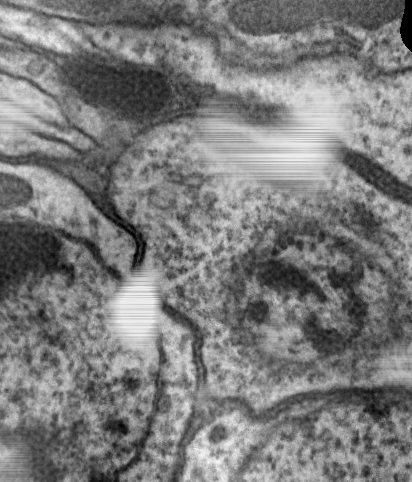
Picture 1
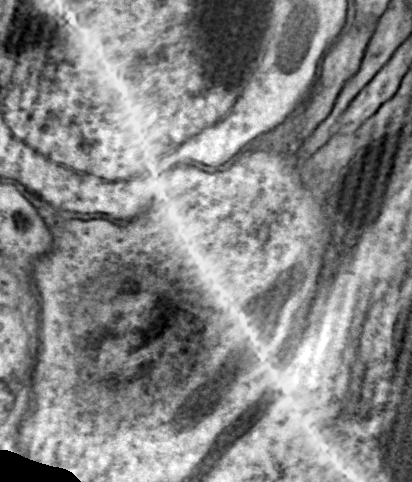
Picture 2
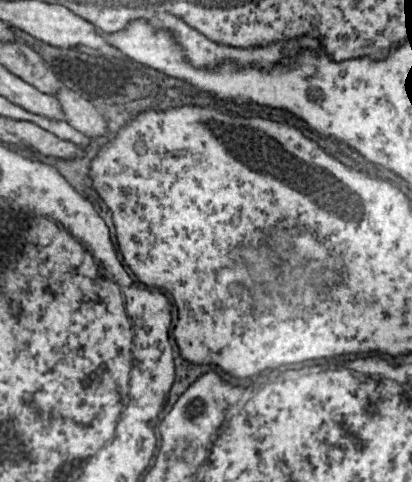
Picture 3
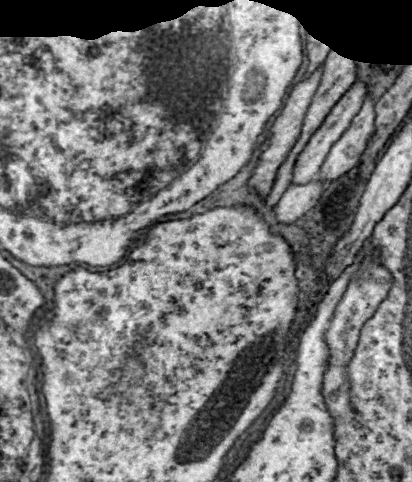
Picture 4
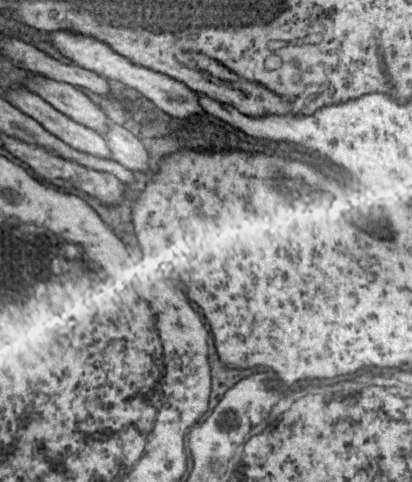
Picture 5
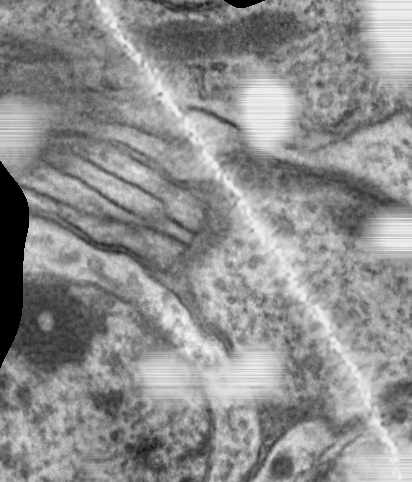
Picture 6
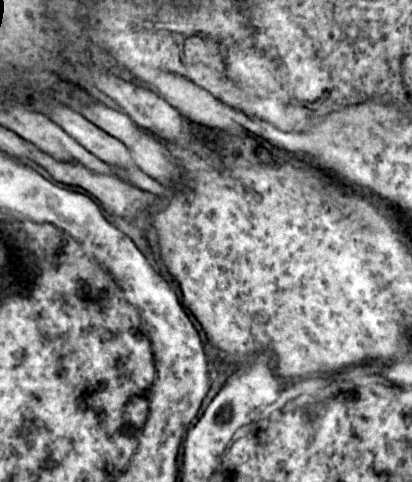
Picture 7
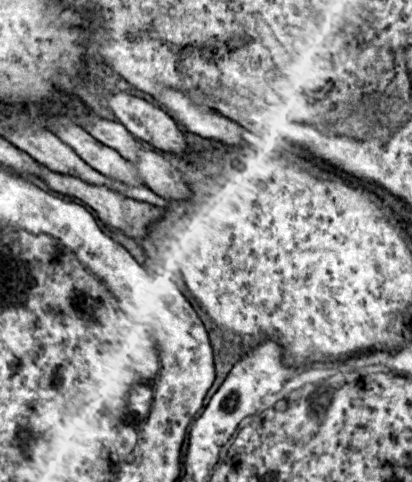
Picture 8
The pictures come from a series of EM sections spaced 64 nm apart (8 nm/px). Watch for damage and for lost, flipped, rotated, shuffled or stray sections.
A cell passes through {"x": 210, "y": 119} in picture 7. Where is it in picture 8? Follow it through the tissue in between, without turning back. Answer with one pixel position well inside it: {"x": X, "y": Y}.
{"x": 221, "y": 130}

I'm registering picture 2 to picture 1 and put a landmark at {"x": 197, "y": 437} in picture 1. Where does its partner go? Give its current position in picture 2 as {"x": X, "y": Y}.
{"x": 21, "y": 199}

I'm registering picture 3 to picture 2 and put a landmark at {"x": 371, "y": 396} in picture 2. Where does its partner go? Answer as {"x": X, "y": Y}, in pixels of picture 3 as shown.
{"x": 298, "y": 17}

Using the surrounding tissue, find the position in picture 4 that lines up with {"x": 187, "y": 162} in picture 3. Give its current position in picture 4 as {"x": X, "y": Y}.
{"x": 248, "y": 292}

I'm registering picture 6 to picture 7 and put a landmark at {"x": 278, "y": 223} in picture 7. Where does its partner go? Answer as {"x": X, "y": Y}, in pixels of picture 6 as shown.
{"x": 311, "y": 249}

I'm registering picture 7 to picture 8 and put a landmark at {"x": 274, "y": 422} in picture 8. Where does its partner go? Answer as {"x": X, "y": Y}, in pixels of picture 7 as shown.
{"x": 269, "y": 432}

